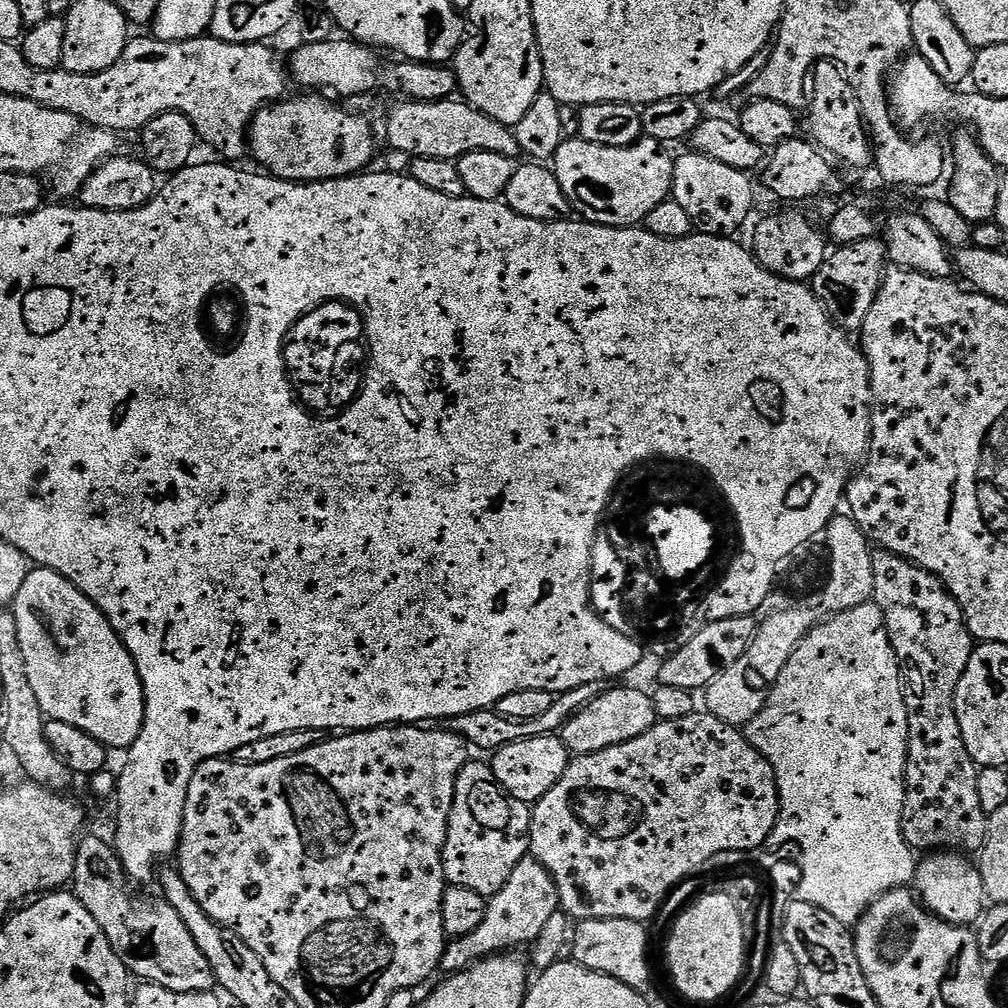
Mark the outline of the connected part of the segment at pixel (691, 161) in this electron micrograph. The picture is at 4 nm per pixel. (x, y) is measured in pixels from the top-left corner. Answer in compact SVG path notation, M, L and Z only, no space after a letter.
M688 150L685 151L685 156L677 155L675 157L673 166L672 166L672 195L671 199L674 199L678 202L678 206L683 206L686 209L686 214L690 214L690 218L692 219L695 231L697 233L706 235L706 236L722 236L725 238L735 237L737 234L736 231L739 230L740 227L743 226L744 223L748 220L748 215L752 212L752 184L748 179L750 179L749 173L747 172L739 172L738 170L734 170L734 166L725 166L723 162L714 162L714 158L706 158L702 154L698 154L697 152Z

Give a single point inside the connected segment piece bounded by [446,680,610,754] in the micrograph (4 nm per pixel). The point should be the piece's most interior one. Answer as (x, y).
(486, 729)

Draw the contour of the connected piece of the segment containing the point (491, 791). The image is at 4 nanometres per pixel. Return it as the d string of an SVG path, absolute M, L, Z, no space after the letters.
M469 762L458 774L444 843L444 879L451 886L466 886L474 894L491 898L506 886L514 866L529 855L532 810L504 791L496 781L491 763Z

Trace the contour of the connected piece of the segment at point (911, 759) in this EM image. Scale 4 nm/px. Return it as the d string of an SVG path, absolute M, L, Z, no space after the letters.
M883 550L873 551L872 562L872 600L884 615L884 631L888 633L896 661L900 664L900 685L906 702L908 757L902 834L908 845L920 854L979 854L988 840L989 813L982 810L982 801L978 798L980 768L970 758L966 742L962 742L962 730L956 717L956 691L972 657L972 635L964 621L960 603L944 589L944 583L933 572L927 572L906 558Z

